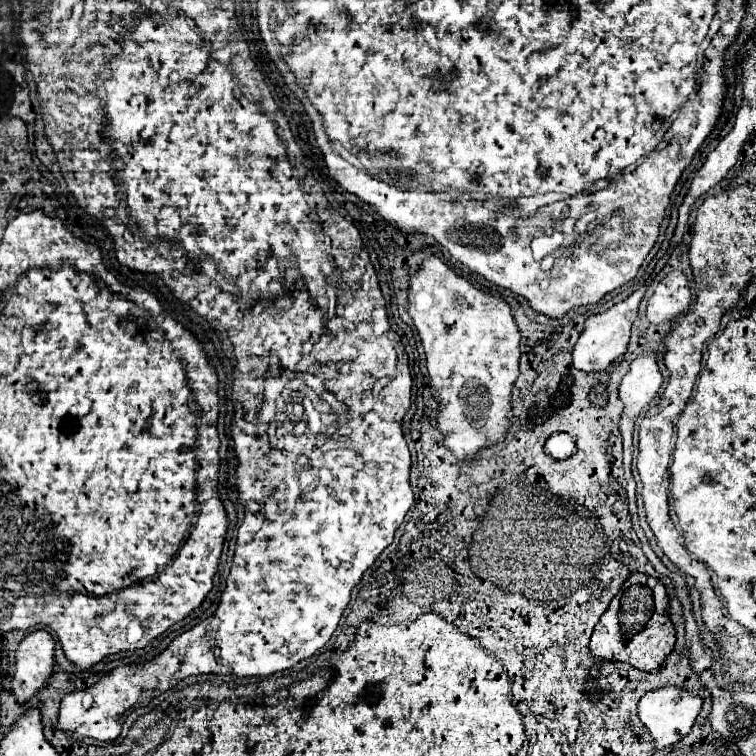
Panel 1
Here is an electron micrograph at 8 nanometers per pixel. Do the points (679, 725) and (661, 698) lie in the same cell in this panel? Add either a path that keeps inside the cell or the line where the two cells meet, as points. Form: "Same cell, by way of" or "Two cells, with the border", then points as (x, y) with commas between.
Same cell, by way of (663, 714)

